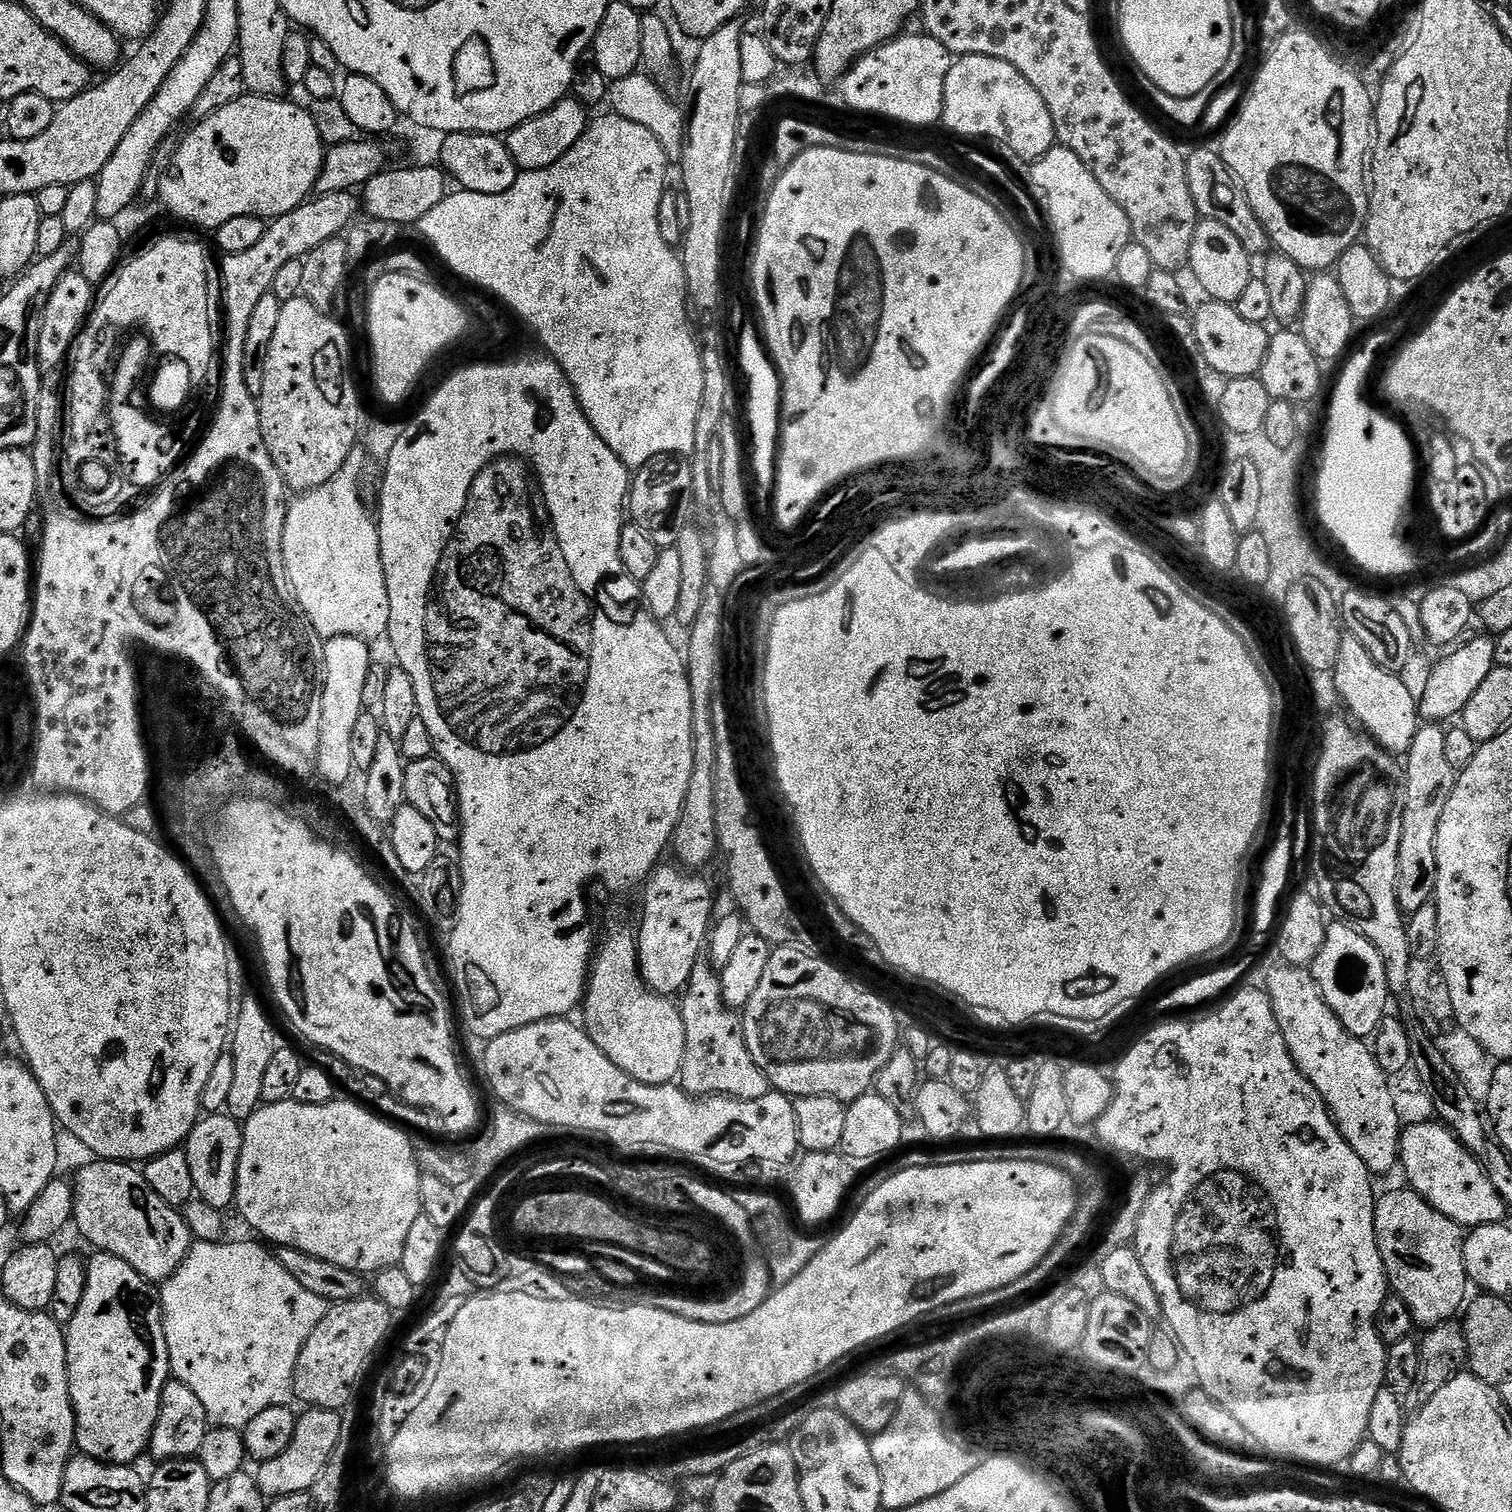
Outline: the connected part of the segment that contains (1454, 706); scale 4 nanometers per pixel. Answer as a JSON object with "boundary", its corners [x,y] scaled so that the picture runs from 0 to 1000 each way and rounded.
{"boundary":[[[981,420],[976,421],[974,423],[969,423],[965,427],[956,431],[956,434],[952,437],[950,436],[948,438],[946,451],[944,452],[943,456],[938,460],[938,470],[942,477],[956,478],[960,474],[960,476],[965,474],[970,464],[972,464],[978,454],[980,454],[983,446],[985,446],[985,443],[990,441],[989,424],[986,420]]]}

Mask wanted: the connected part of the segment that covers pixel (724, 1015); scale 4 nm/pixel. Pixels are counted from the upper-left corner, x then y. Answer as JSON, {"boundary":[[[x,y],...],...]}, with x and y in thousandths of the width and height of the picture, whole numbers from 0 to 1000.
{"boundary":[[[468,634],[460,636],[455,653],[452,654],[448,666],[454,681],[454,692],[451,697],[449,716],[458,725],[485,725],[487,728],[504,726],[509,721],[507,710],[496,698],[492,686],[490,670],[478,660],[474,641]]]}

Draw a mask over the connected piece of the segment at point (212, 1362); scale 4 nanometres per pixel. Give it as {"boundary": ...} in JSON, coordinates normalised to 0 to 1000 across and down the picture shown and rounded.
{"boundary":[[[169,819],[167,820],[156,820],[154,823],[142,821],[128,822],[120,835],[120,837],[118,837],[118,840],[113,845],[108,847],[104,854],[107,877],[110,882],[110,893],[111,894],[111,904],[113,912],[120,914],[120,917],[126,917],[126,920],[131,924],[131,927],[134,927],[138,936],[138,941],[141,944],[157,944],[160,946],[165,940],[168,940],[168,938],[171,938],[171,935],[173,935],[173,933],[179,933],[181,930],[190,930],[194,928],[194,906],[197,903],[197,896],[200,896],[200,890],[202,890],[202,885],[205,885],[205,882],[208,882],[208,877],[210,877],[210,874],[213,874],[213,872],[218,864],[218,860],[201,853],[190,842],[189,837],[187,837],[187,835],[184,835],[183,830],[178,827],[174,822],[170,821]]]}

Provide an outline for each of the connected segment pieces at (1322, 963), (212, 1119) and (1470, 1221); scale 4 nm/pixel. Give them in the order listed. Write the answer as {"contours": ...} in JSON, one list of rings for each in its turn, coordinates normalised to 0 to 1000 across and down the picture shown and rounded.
{"contours":[[[[892,610],[886,610],[889,611],[879,610],[877,623],[874,623],[874,628],[867,636],[866,642],[874,655],[874,660],[877,660],[880,668],[882,668],[885,676],[888,676],[890,682],[900,687],[907,687],[910,684],[910,679],[917,674],[917,669],[915,669],[918,667],[918,661],[919,662],[917,639],[914,639],[914,631],[909,628],[907,624],[896,612]]],[[[138,737],[130,741],[120,761],[126,769],[126,779],[128,779],[129,790],[132,794],[146,800],[153,800],[155,797],[157,769],[161,755],[159,741],[152,737]]],[[[952,742],[931,744],[926,749],[925,772],[929,772],[931,785],[937,788],[956,806],[973,813],[983,810],[995,809],[999,800],[995,796],[980,771],[968,759],[960,746]]]]}

